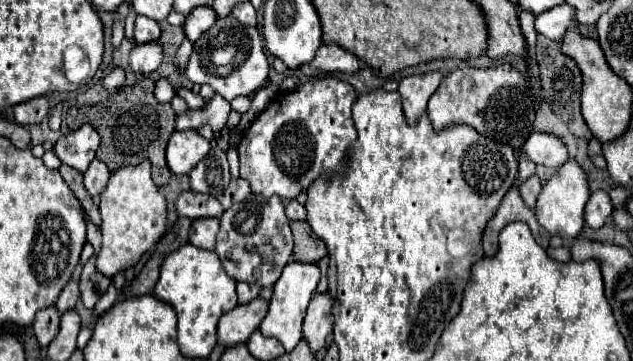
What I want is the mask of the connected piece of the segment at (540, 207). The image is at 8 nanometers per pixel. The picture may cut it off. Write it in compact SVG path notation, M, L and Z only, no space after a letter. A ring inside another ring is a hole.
M569 160L561 168L557 168L557 172L541 188L535 204L535 218L545 230L549 230L551 236L561 236L565 242L575 240L581 228L585 226L583 214L585 214L585 204L589 196L591 196L591 190L583 168L575 160Z

